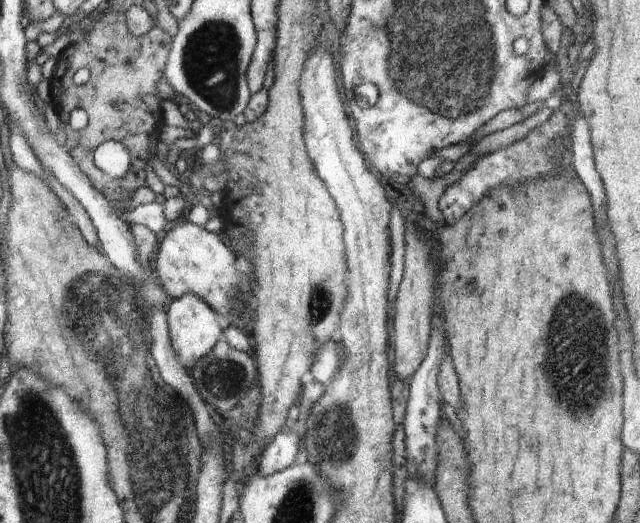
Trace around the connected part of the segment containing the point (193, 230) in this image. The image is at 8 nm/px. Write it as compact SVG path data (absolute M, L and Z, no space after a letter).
M183 217L168 228L160 238L157 255L154 257L156 273L160 277L162 289L168 296L177 299L194 293L204 299L220 319L228 323L234 321L234 303L240 293L240 273L236 269L236 257L232 250L224 245L216 233L210 233L203 226L194 225Z

